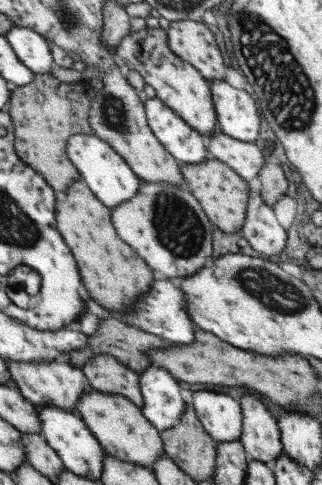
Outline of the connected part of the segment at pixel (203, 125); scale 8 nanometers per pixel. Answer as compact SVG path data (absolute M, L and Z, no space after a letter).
M143 28L138 31L128 30L128 34L120 40L114 56L125 70L134 70L140 74L146 87L155 92L172 112L198 134L210 136L218 131L214 105L212 105L210 82L206 81L190 64L179 60L167 48L166 31L158 28Z

